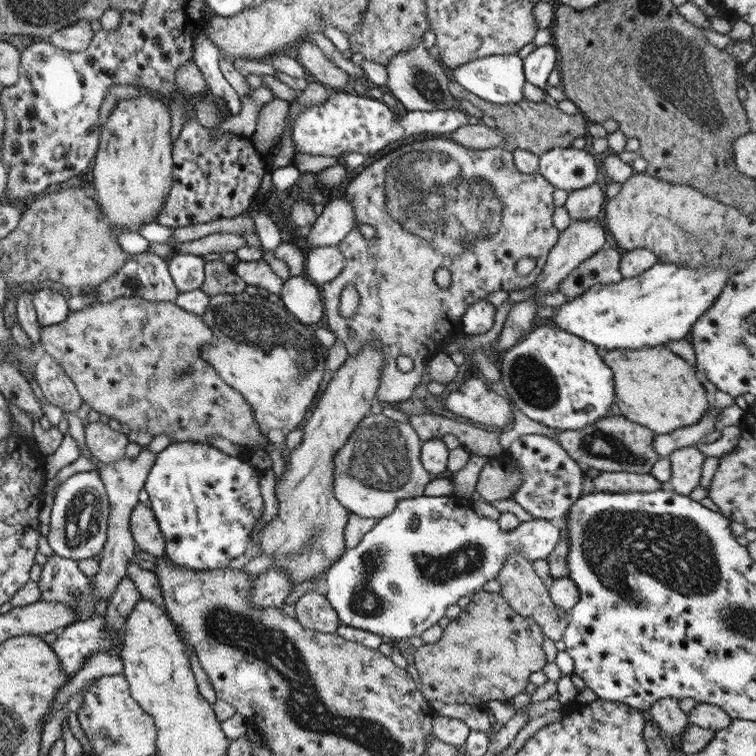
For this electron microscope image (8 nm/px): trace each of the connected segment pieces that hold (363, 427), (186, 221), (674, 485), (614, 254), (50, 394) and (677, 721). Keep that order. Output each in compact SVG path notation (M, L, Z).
M369 413L333 458L334 496L348 513L364 519L380 520L392 514L400 501L422 496L433 478L421 463L422 444L409 423Z
M189 117L179 132L179 142L173 142L173 163L174 169L172 172L172 184L170 192L167 194L166 202L162 205L162 208L157 214L158 224L162 226L169 226L170 228L199 225L204 223L211 223L220 218L236 218L244 212L249 212L251 209L251 204L256 201L256 196L258 196L258 189L260 188L260 183L262 182L263 176L267 171L267 159L263 157L258 151L256 151L254 144L251 142L250 138L244 137L233 132L220 133L217 137L213 137L211 130L209 128L204 128L195 118Z
M691 445L670 453L668 458L671 464L671 477L667 487L674 489L678 494L689 496L699 485L705 454Z
M600 249L571 270L560 282L558 291L573 299L585 293L591 286L621 281L623 276L619 269L620 261L618 249Z
M45 353L34 368L34 379L50 404L58 406L63 412L77 412L80 409L83 404L80 393L58 361Z
M668 697L657 700L649 708L650 716L656 726L670 737L683 732L689 723L688 717L678 703L679 700Z

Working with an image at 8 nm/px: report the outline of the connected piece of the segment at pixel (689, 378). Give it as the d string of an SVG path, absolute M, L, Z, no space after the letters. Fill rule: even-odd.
M666 345L638 350L614 349L602 352L602 357L614 378L615 412L649 428L655 435L693 426L708 414L710 405L697 371Z

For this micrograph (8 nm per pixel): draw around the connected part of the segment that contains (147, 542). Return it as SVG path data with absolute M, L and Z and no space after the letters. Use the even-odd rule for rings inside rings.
M140 502L134 510L132 510L129 519L129 529L133 536L135 546L148 552L155 557L162 557L165 554L165 541L162 536L156 517L150 509L150 503Z

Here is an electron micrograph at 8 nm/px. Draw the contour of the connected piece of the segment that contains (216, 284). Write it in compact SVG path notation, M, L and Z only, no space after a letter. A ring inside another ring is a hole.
M212 260L205 263L205 279L201 289L209 296L228 293L238 294L246 290L247 284L239 277L234 268L227 268L223 260Z

